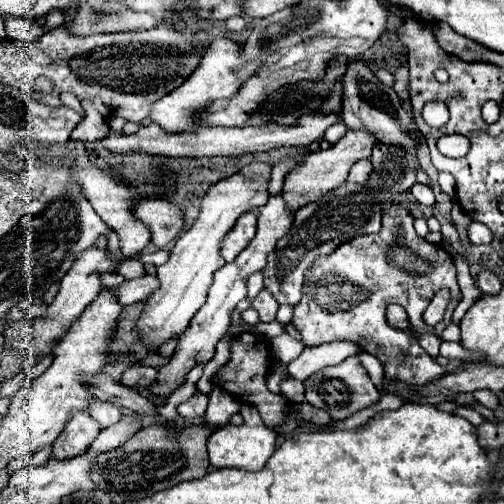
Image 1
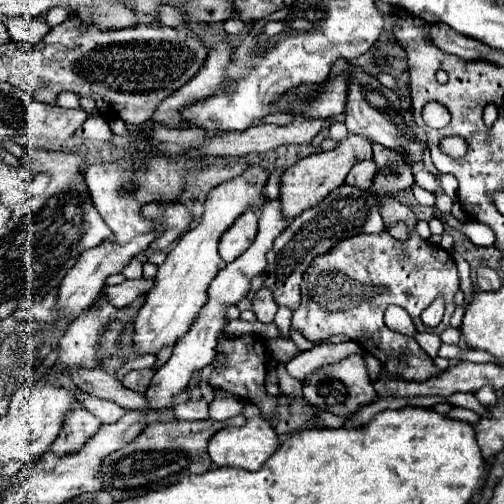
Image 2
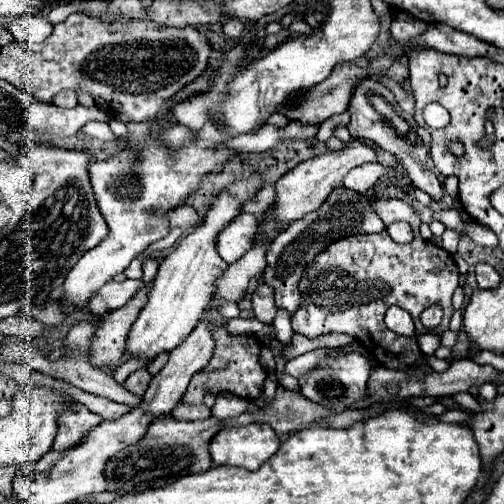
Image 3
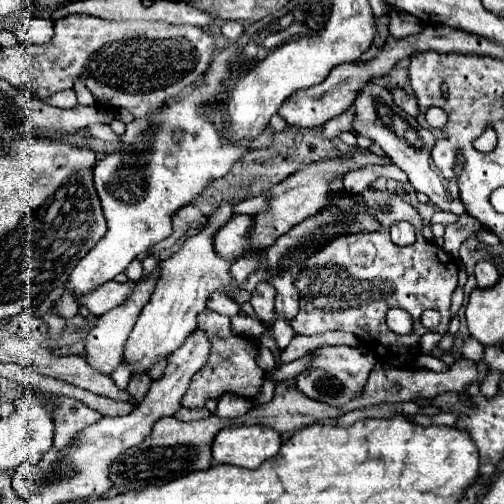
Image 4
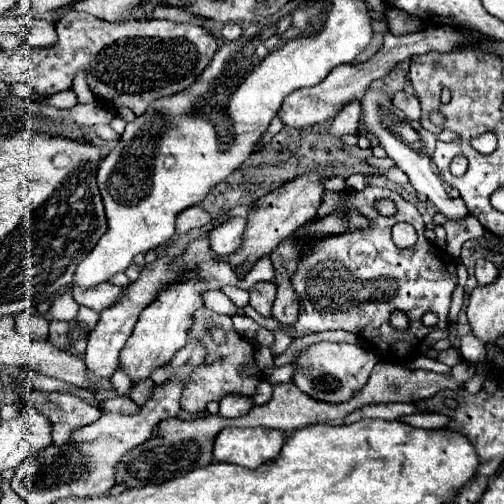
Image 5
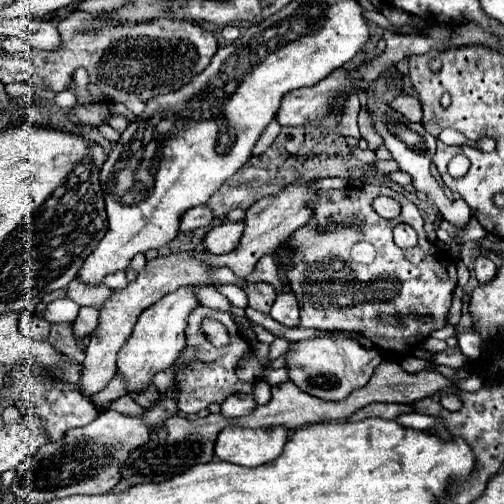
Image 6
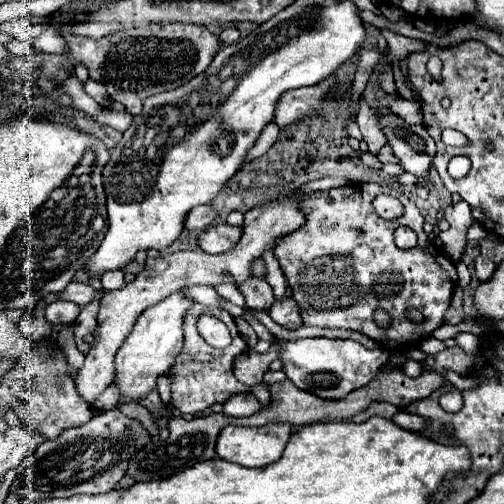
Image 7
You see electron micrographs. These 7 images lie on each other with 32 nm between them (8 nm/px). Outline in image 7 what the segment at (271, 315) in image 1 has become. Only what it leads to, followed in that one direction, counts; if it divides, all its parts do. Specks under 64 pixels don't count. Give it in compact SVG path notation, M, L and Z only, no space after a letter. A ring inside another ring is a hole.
M248 278L246 282L242 282L240 292L246 298L246 306L252 310L264 310L268 312L268 308L274 304L274 292L272 286L260 278Z

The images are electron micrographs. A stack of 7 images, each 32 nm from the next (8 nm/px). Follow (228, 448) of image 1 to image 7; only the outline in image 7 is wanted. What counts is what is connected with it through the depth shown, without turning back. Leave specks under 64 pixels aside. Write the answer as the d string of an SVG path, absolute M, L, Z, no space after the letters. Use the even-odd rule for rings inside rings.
M268 424L260 428L226 426L216 442L216 454L222 460L260 468L276 462L290 438L290 424Z

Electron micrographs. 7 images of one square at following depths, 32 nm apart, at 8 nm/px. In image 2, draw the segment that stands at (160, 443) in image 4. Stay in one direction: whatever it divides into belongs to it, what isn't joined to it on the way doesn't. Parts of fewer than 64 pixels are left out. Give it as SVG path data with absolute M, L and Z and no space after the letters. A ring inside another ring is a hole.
M198 420L198 422L154 422L144 428L136 440L128 442L118 452L112 452L112 456L106 456L102 460L100 476L96 476L104 490L114 498L114 502L120 502L124 498L138 498L152 490L168 488L182 478L198 476L210 470L212 462L206 452L206 444L212 434L216 434L220 428L214 420Z

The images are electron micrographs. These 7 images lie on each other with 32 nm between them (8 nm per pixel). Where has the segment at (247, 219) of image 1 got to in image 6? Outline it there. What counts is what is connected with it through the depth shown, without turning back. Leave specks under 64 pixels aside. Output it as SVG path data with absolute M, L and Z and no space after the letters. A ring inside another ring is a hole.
M224 220L220 226L214 226L204 236L204 246L208 248L210 254L228 254L236 250L236 244L240 244L242 230L244 230L244 220L240 222Z

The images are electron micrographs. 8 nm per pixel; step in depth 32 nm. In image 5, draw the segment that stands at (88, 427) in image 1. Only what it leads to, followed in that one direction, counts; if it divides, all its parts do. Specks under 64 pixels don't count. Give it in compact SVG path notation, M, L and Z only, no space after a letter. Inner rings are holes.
M20 382L20 400L28 400L44 410L52 422L52 440L56 446L64 446L76 428L84 428L102 416L98 408L92 408L76 396L42 392L26 382Z

